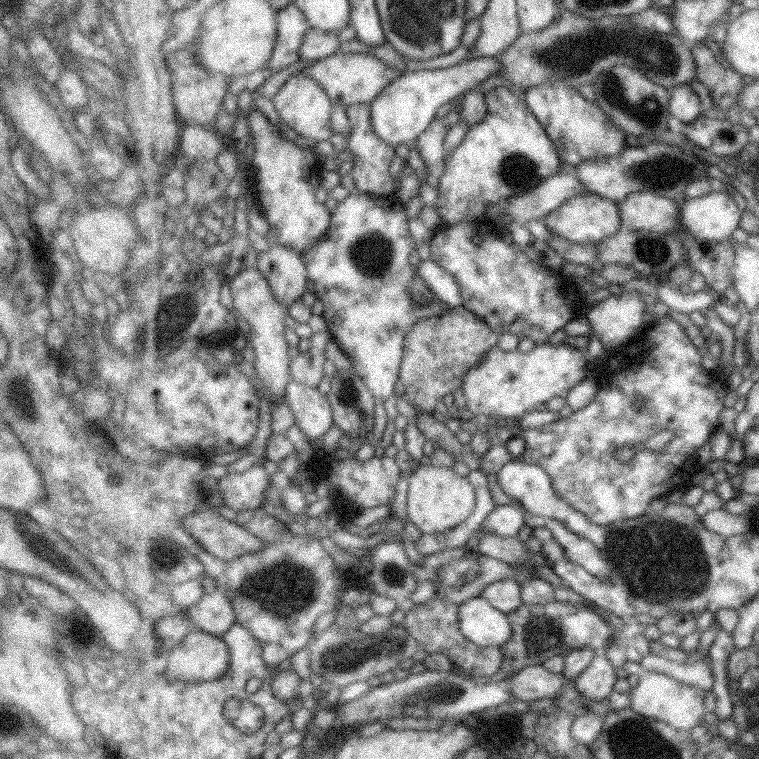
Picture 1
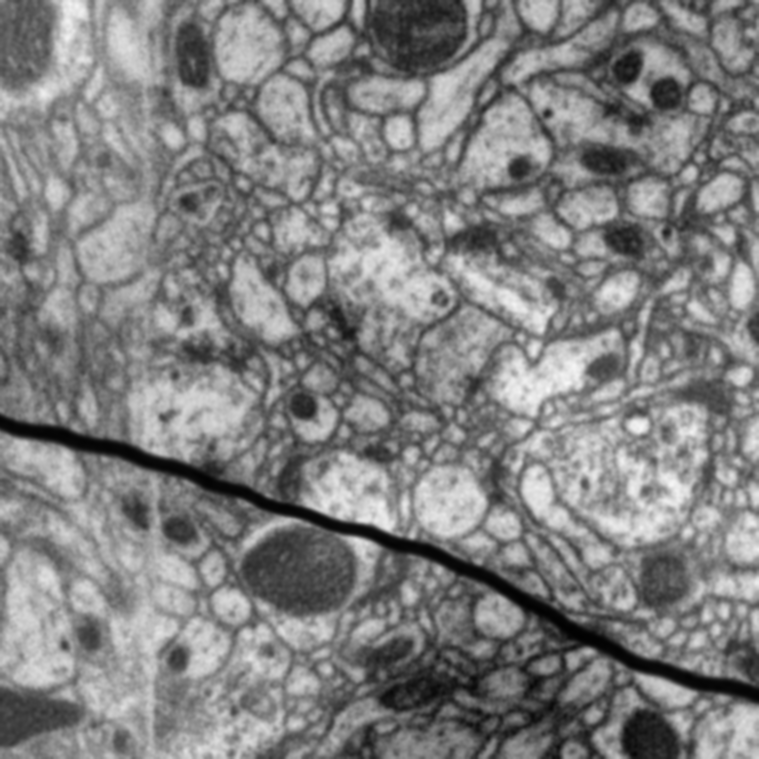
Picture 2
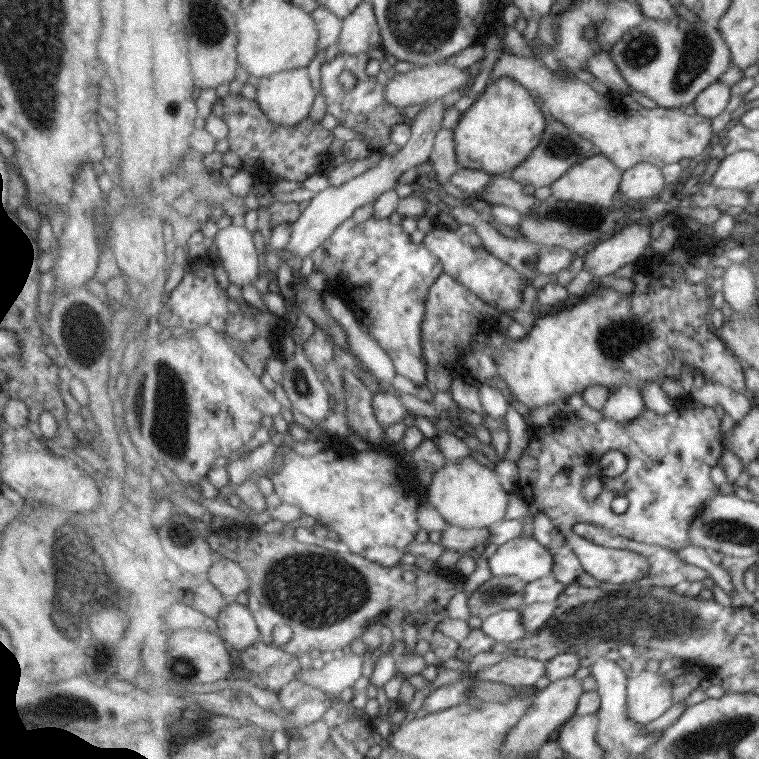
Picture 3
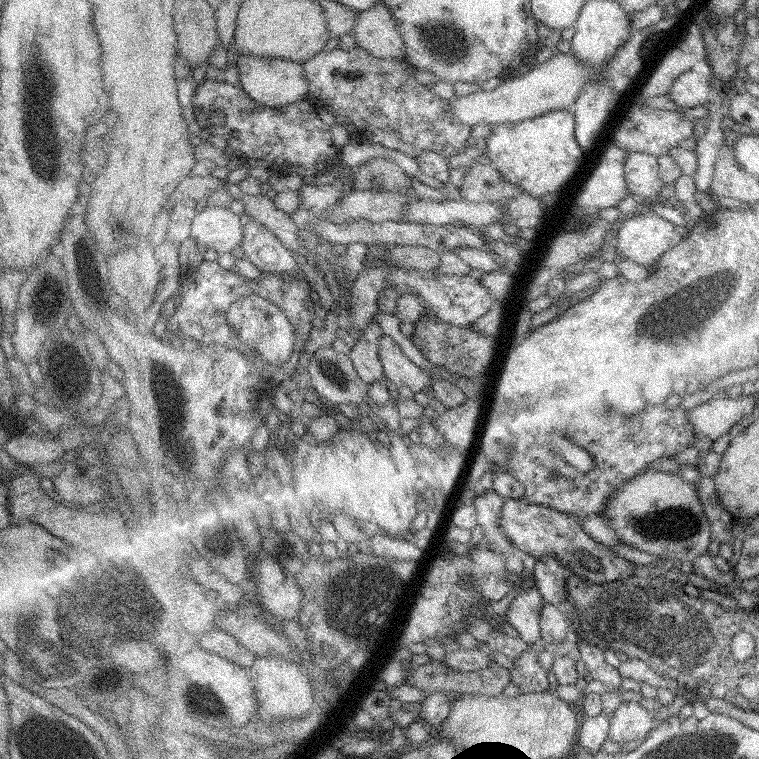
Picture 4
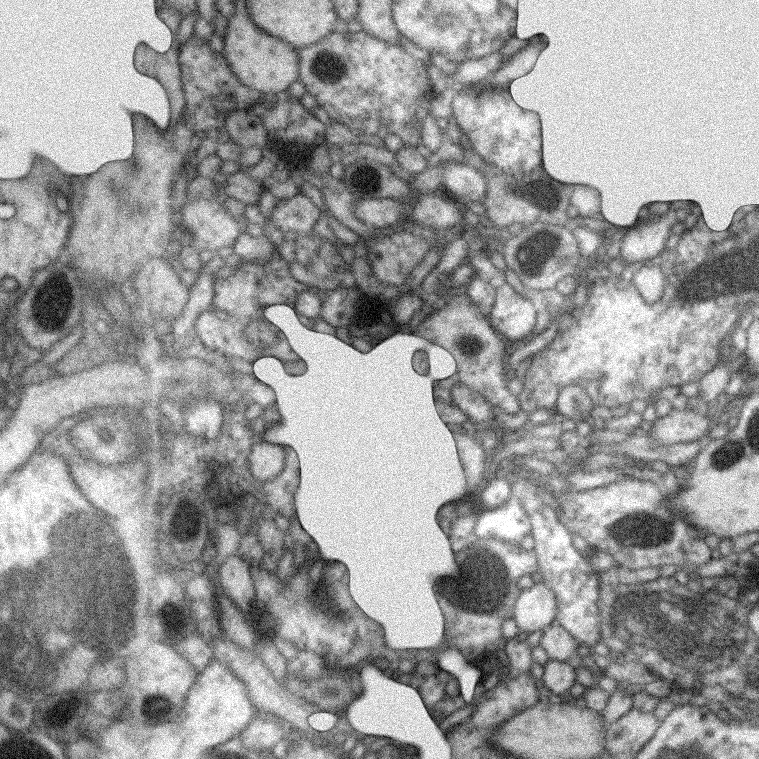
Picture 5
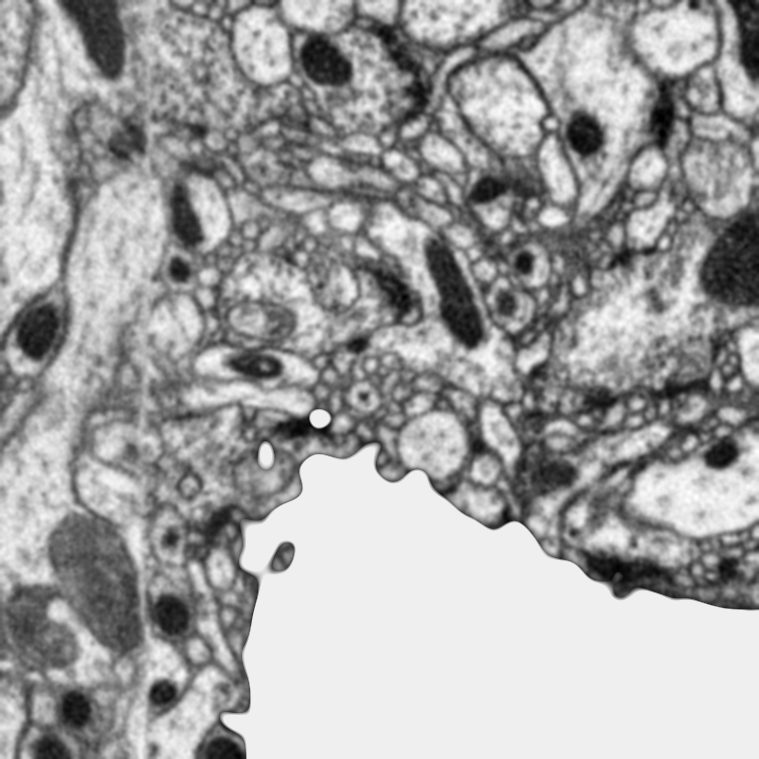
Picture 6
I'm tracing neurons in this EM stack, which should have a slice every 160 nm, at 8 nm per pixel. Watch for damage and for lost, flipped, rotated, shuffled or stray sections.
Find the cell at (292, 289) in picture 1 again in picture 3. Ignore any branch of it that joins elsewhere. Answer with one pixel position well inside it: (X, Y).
(331, 208)

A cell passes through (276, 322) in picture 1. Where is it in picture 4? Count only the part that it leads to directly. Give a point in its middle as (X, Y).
(215, 226)

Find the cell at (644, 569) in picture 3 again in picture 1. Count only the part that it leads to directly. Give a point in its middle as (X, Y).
(652, 388)

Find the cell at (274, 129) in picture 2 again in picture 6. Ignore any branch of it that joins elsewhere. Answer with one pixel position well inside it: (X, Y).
(263, 45)

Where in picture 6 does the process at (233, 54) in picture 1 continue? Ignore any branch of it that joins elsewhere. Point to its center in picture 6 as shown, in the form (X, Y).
(318, 6)

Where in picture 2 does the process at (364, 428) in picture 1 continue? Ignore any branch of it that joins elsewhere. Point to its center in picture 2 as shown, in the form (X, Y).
(368, 414)

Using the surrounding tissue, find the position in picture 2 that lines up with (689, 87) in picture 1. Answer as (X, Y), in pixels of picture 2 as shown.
(704, 80)

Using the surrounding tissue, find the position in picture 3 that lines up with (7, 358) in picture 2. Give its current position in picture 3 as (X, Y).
(31, 342)

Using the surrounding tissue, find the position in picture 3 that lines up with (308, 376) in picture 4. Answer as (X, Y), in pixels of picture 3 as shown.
(287, 386)

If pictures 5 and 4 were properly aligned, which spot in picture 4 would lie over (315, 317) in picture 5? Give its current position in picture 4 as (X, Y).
(317, 303)

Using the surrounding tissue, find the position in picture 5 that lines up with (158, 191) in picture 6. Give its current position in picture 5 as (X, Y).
(150, 187)

